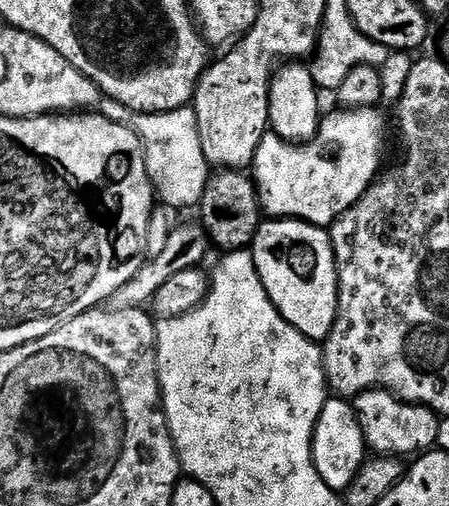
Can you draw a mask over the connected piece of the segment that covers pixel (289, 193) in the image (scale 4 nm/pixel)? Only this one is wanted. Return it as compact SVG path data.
M377 107L346 108L334 112L331 116L323 115L318 125L318 133L314 139L299 146L282 140L272 130L254 155L252 179L258 185L258 202L262 211L270 218L289 218L307 220L319 226L333 225L339 216L357 204L370 185L378 179L383 171L382 155L386 152L386 116Z

